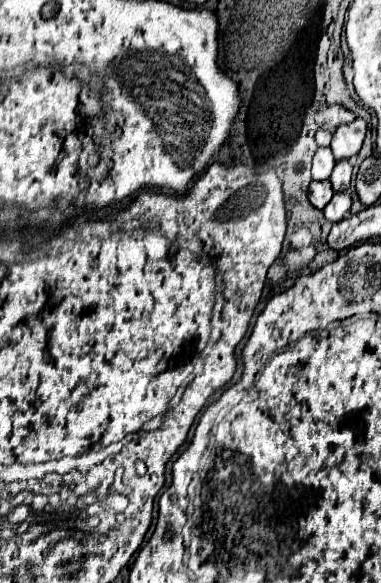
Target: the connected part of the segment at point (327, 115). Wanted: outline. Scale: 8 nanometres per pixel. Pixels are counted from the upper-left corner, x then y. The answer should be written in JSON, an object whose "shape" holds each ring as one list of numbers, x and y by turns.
{"shape":[[333,104,333,106,325,106,321,108,317,114,315,114,315,122,317,126,321,128,327,128,327,130,337,130,337,126,341,124,349,124,355,120,355,114,349,112,347,108,339,106,339,104]]}

